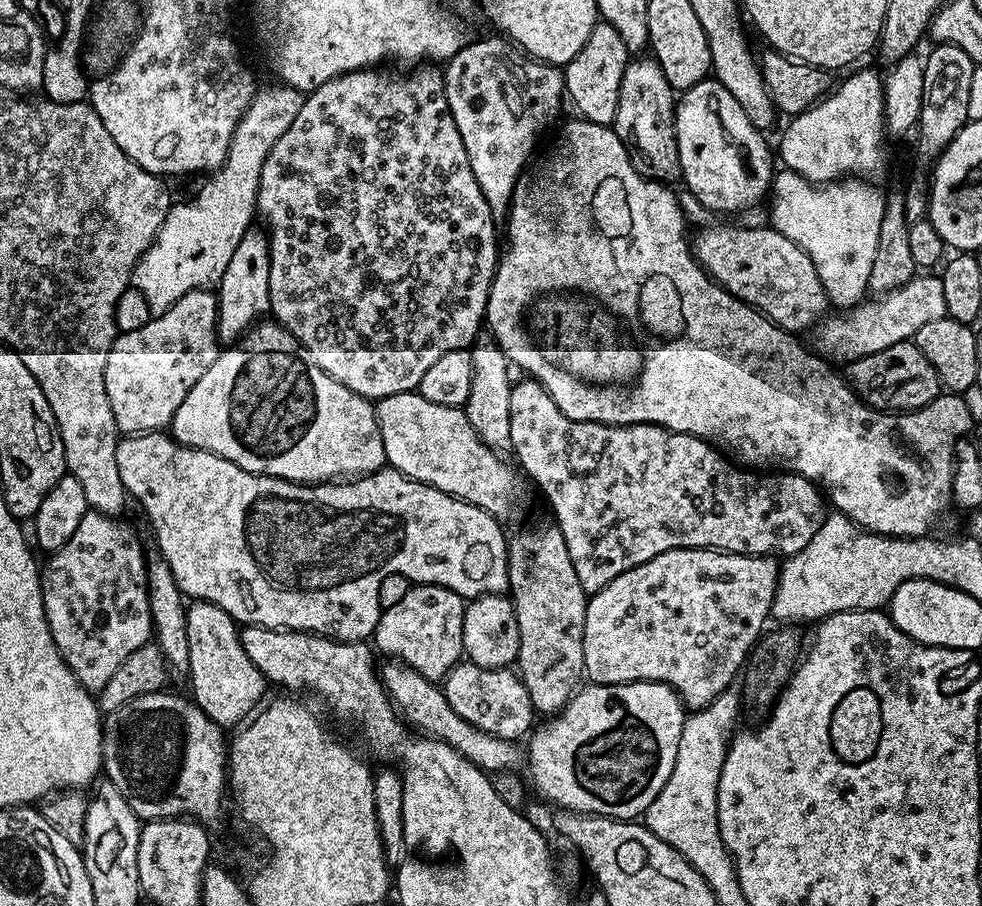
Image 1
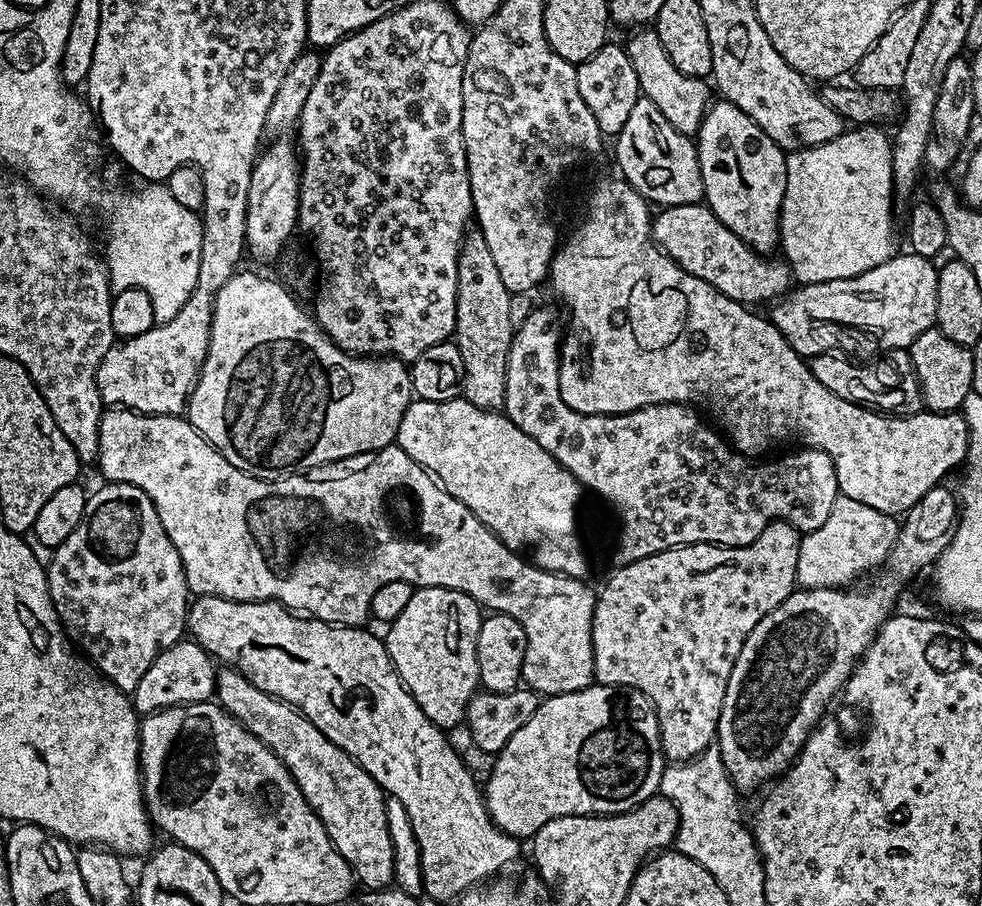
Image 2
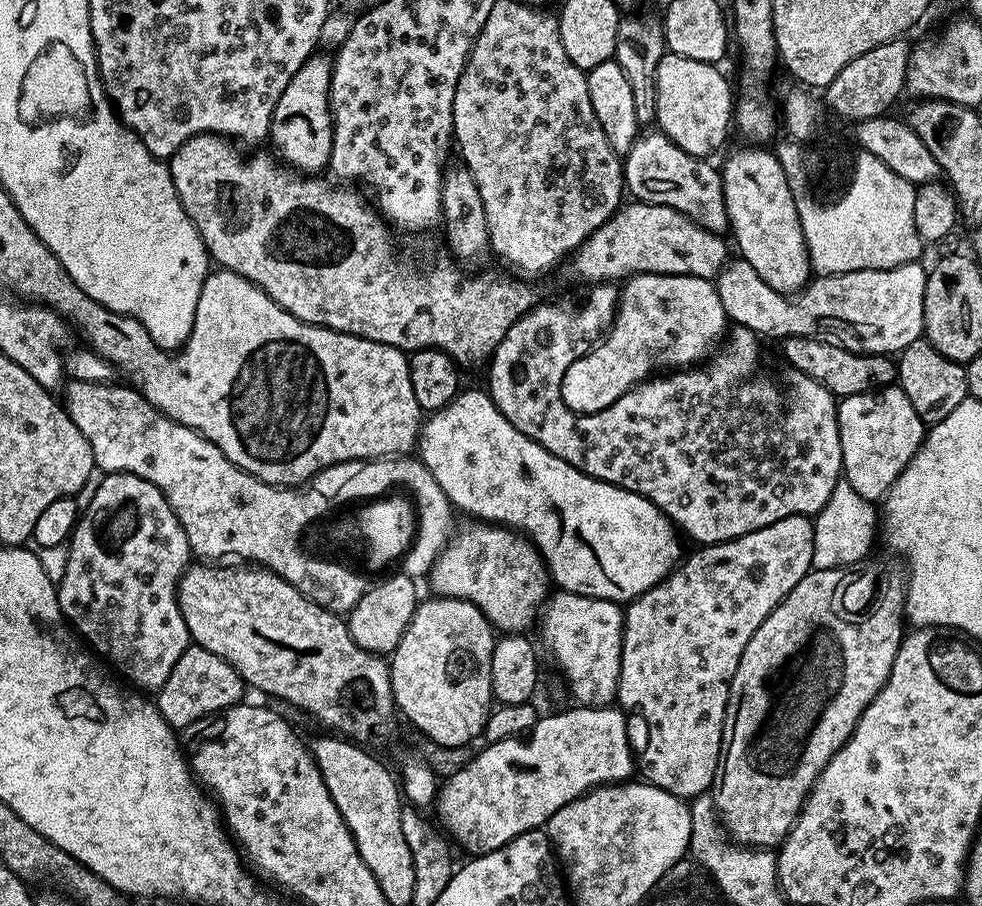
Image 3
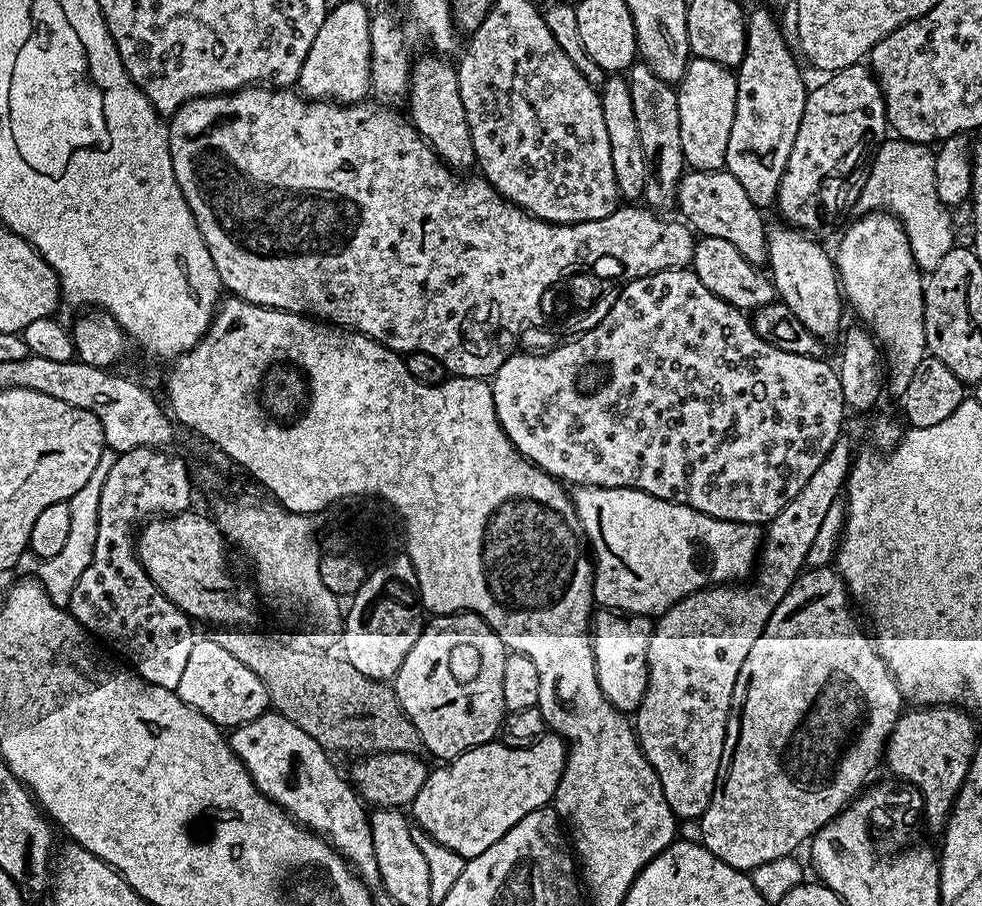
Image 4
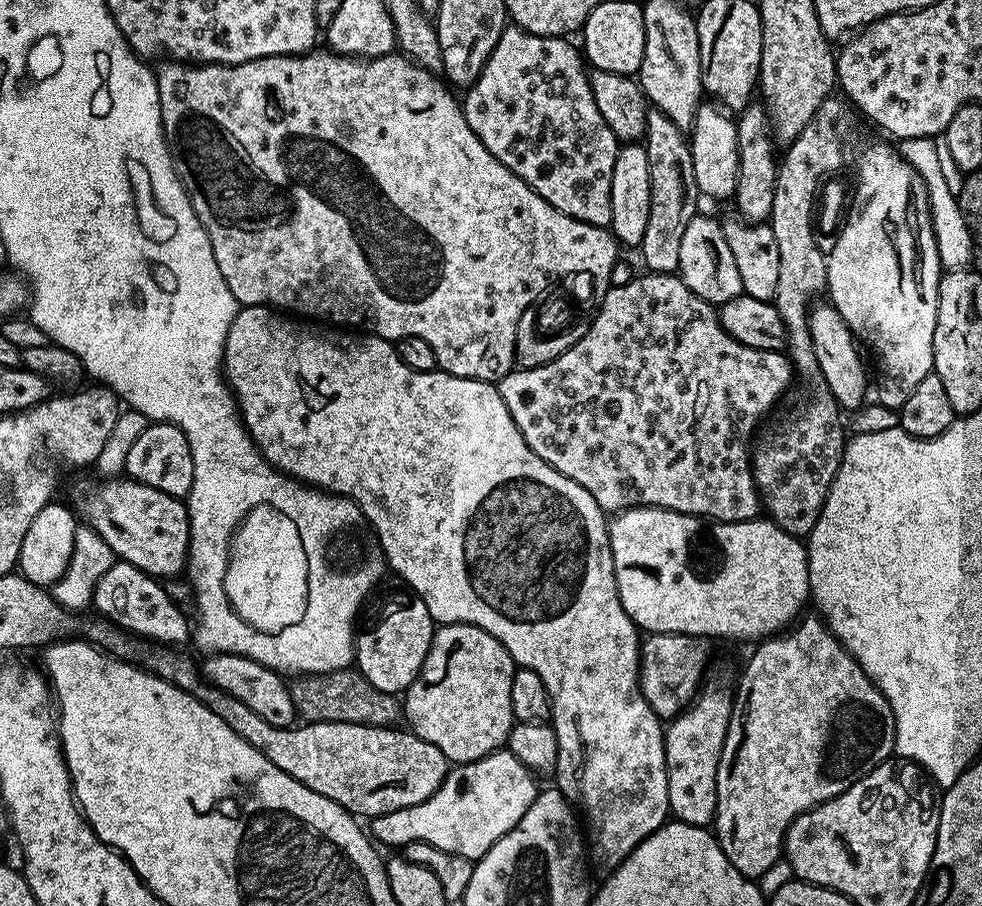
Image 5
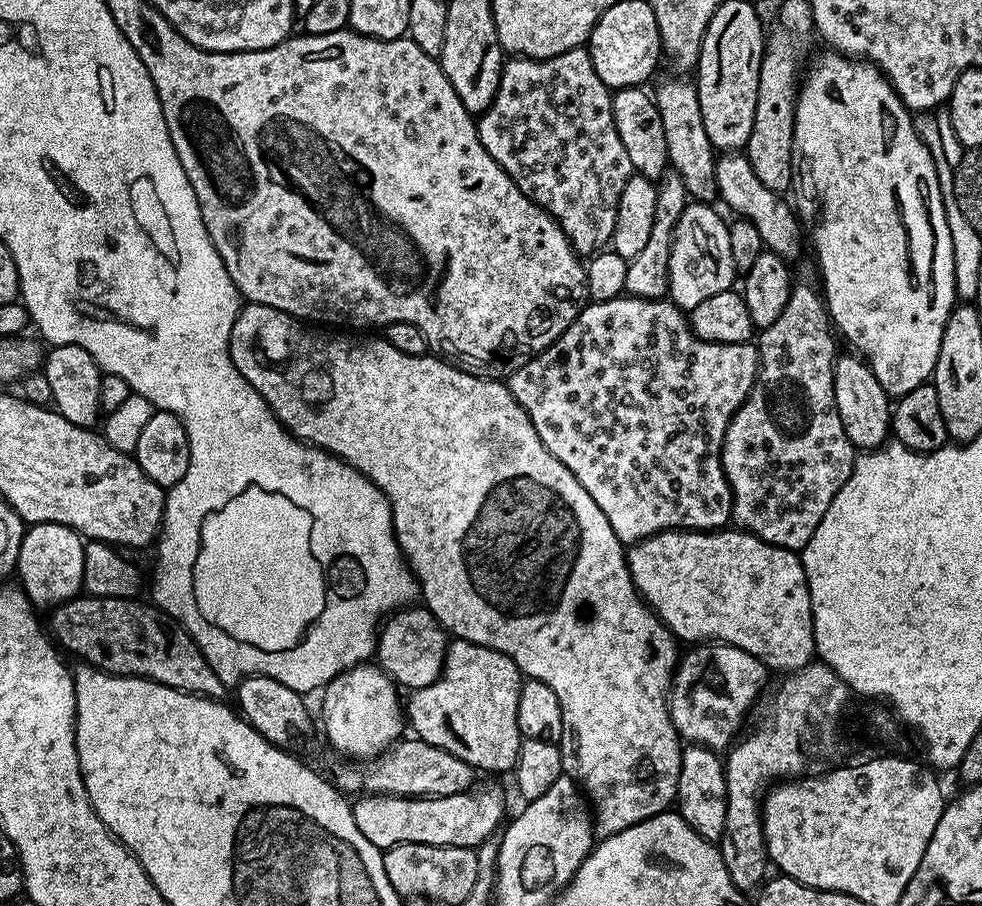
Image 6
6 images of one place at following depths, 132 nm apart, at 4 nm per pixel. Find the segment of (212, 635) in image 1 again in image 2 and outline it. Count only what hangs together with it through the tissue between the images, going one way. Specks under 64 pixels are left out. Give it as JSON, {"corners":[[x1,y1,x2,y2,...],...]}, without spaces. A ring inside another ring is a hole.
{"corners":[[224,666,217,671,214,700,225,712,240,721,247,732,264,743,290,770,306,802,310,802,322,826,326,826,330,842,334,842,338,854,342,854,342,858,346,858,351,866,353,877,359,883,361,880,365,889,387,889,394,881,394,850,386,826,386,793,378,786,378,782,374,782,374,778,370,778,370,774,366,774,366,770,362,770,362,766,358,766,358,762,350,758,346,750,334,746,334,742,330,742,330,738,326,738,326,734,322,734,322,730,318,730,318,726,314,726,314,722,307,720,299,710,292,708,284,700,278,700,275,696,258,690,258,686,251,684,234,668]]}

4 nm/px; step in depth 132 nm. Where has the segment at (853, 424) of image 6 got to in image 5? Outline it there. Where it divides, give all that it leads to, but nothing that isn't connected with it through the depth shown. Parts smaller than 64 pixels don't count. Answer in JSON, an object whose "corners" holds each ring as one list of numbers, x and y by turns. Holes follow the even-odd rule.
{"corners":[[817,303,808,314,808,329,810,338,814,342,814,354,818,358,820,367,820,378,825,386,830,390,830,394,835,398,841,409,860,408,864,404,864,395,869,395,868,372,864,369,864,360,860,357,858,341,853,336,848,324,838,314,838,310,832,307,831,303]]}

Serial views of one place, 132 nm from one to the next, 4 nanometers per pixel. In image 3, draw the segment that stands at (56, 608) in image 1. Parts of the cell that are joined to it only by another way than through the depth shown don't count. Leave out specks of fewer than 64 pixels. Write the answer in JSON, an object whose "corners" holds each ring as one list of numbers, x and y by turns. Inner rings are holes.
{"corners":[[133,472,105,475,98,490,94,490,94,498,83,505,76,527,66,543,66,574,62,574,56,584,60,613,87,641,91,651,103,657,109,665,117,664,126,679,133,680,140,688,159,690,166,678,170,678,174,662,178,662,190,647,188,627,176,603,176,585,185,568,189,567,188,556,191,557,193,551,170,502,158,486,146,482,146,478,138,478]]}

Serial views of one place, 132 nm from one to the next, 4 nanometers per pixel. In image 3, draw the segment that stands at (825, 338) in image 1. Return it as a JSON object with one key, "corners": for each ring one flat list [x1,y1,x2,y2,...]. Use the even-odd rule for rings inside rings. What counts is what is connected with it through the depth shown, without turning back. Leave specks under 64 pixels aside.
{"corners":[[736,258,725,267,714,283,722,298,724,313,733,325,749,328,757,337,777,336,814,336,817,338,835,338,851,352,863,352,873,356,898,354,910,342,924,336,924,299,928,272,923,263,913,262,886,270,854,270,833,276,816,276,809,279,807,285,795,294,785,295,774,290,758,278,758,270,742,258]]}

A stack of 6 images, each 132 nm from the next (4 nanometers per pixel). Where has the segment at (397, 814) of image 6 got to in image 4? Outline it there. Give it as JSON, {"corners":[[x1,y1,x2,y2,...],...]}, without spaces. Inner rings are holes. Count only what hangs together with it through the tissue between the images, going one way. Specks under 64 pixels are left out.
{"corners":[[545,734,527,748,511,748,503,742,471,748,429,771,422,790,412,799,411,819,442,846,466,858,477,856,490,850,526,814,553,803,567,760,565,741,555,734]]}

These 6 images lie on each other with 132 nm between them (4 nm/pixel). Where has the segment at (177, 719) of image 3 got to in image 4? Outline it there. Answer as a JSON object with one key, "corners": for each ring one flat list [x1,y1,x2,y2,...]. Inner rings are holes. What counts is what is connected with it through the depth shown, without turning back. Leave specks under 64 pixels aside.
{"corners":[[197,638,194,642,175,691,178,698,186,702,186,706,210,718,210,722,214,722,221,730,241,728,244,724,254,722,254,718,258,718,270,708,268,691,262,678,258,678,254,670,238,662,238,658,230,654,230,650,222,650,222,646,218,646,218,642,210,638]]}

